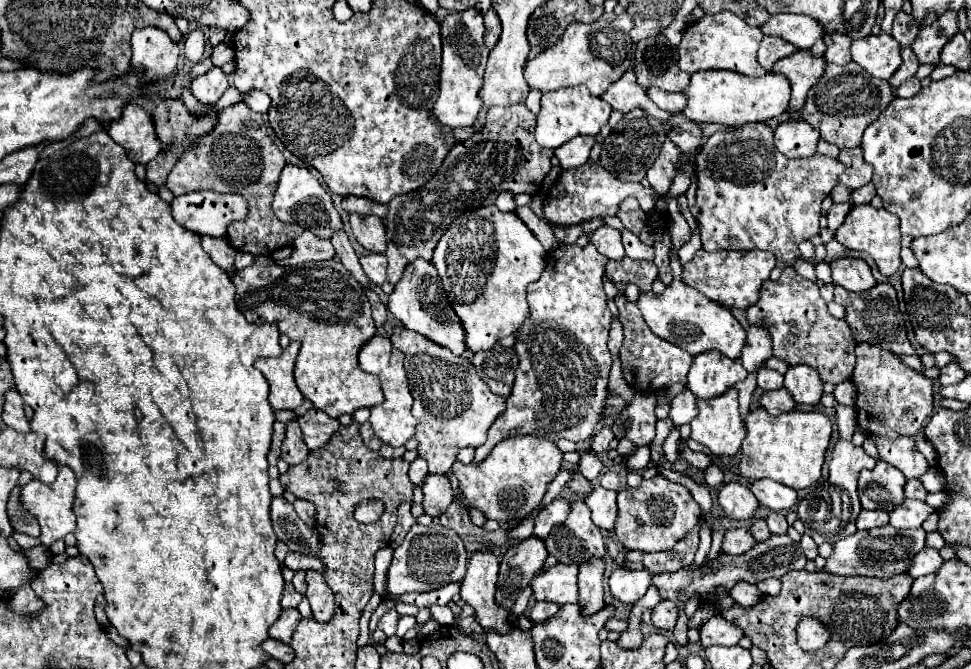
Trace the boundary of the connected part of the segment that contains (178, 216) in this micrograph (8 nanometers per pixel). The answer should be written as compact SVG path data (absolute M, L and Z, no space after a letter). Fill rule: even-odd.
M208 190L178 196L170 202L170 208L174 220L186 230L216 238L226 238L228 224L244 220L248 214L248 204L242 196Z

